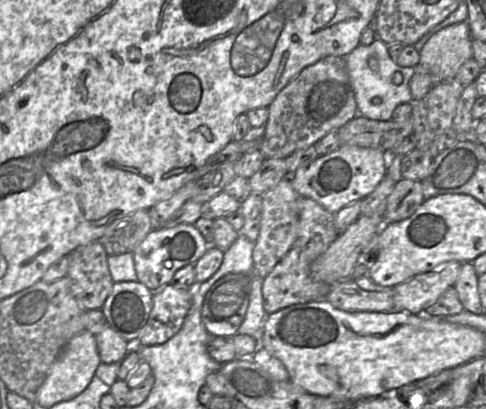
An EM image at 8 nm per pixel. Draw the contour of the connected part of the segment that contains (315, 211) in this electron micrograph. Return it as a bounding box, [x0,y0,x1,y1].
[263,196,340,315]

